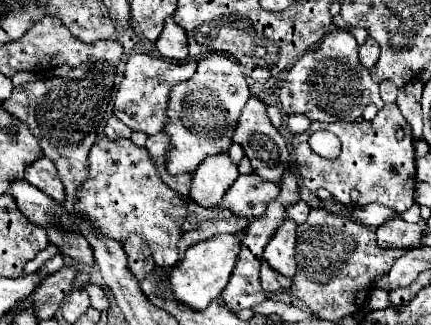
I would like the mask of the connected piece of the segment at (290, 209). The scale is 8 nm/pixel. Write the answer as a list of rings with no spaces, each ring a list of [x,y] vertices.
[[[302,199],[296,201],[296,203],[288,203],[288,205],[286,205],[286,213],[288,213],[290,219],[294,219],[296,223],[304,223],[306,217],[308,217],[308,211],[310,211],[310,207],[308,207]]]

